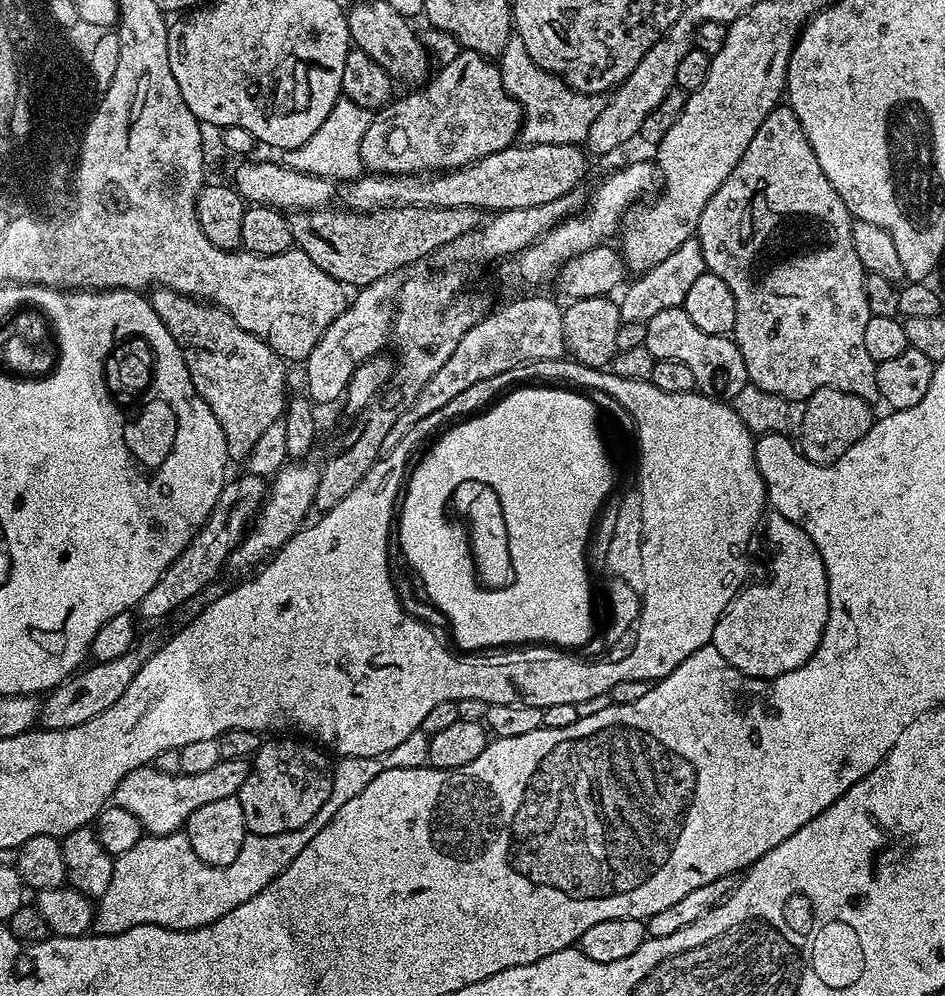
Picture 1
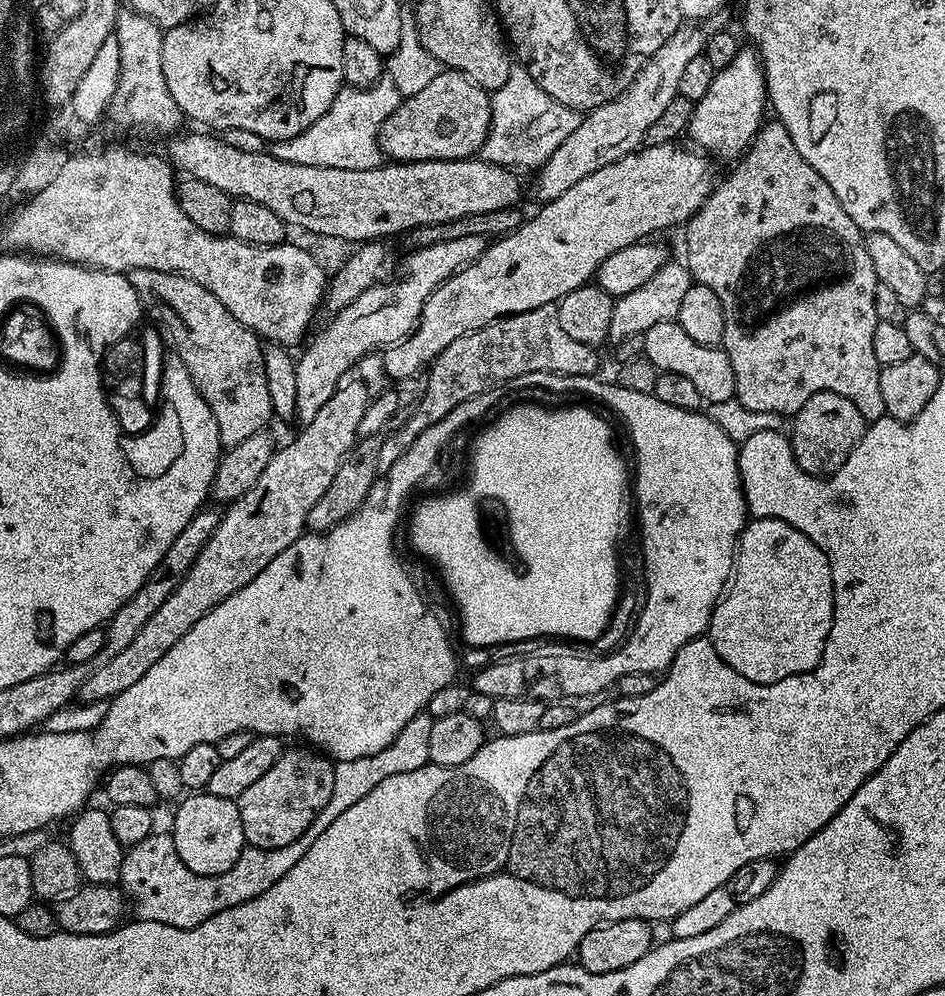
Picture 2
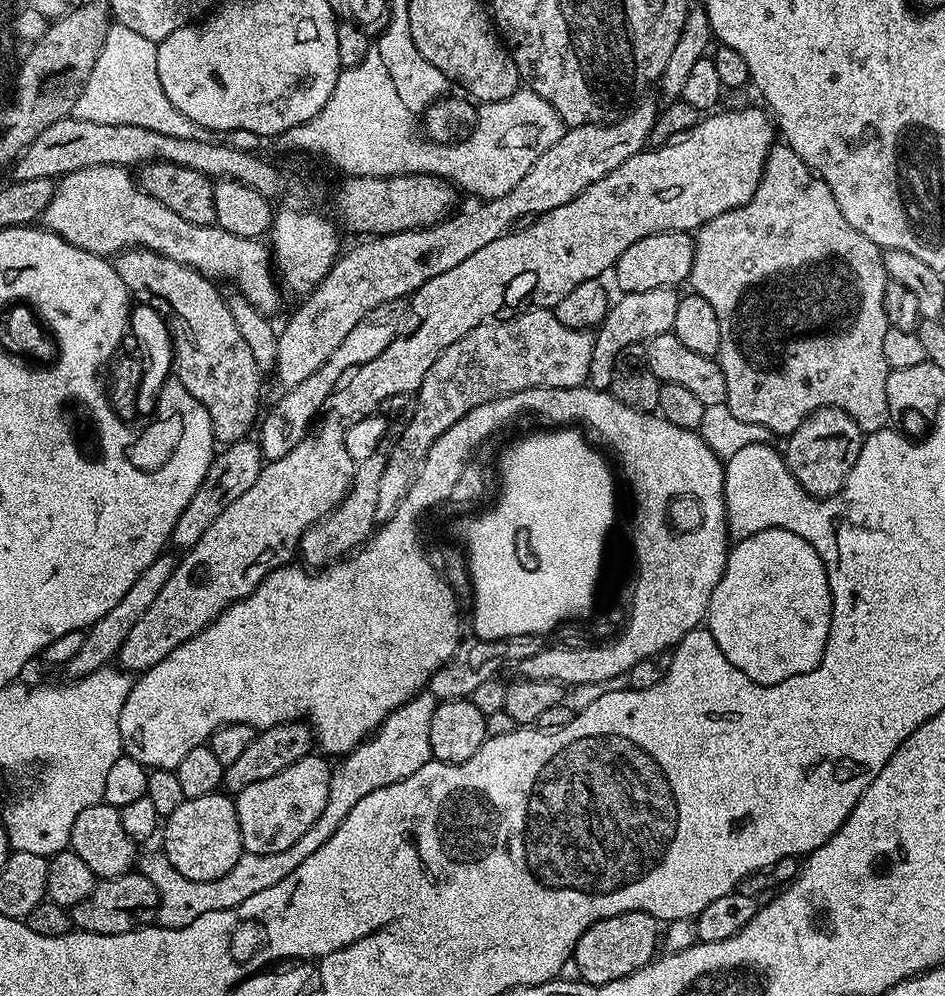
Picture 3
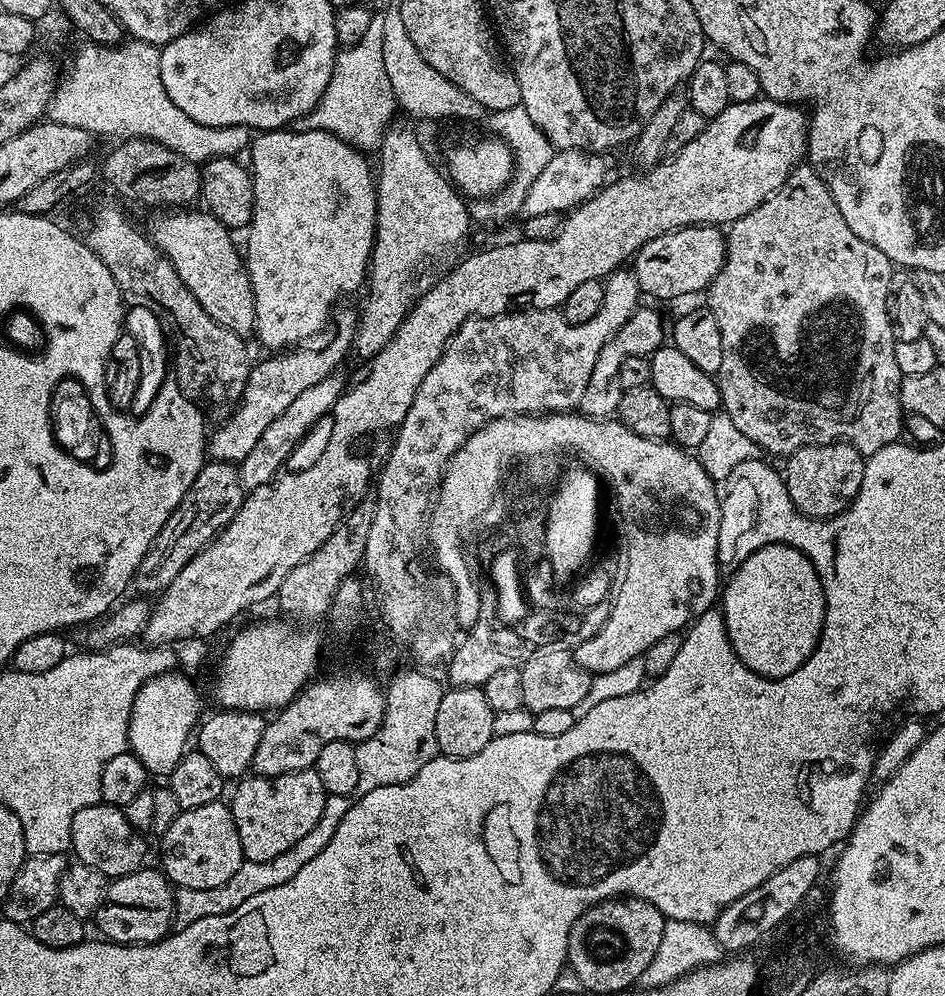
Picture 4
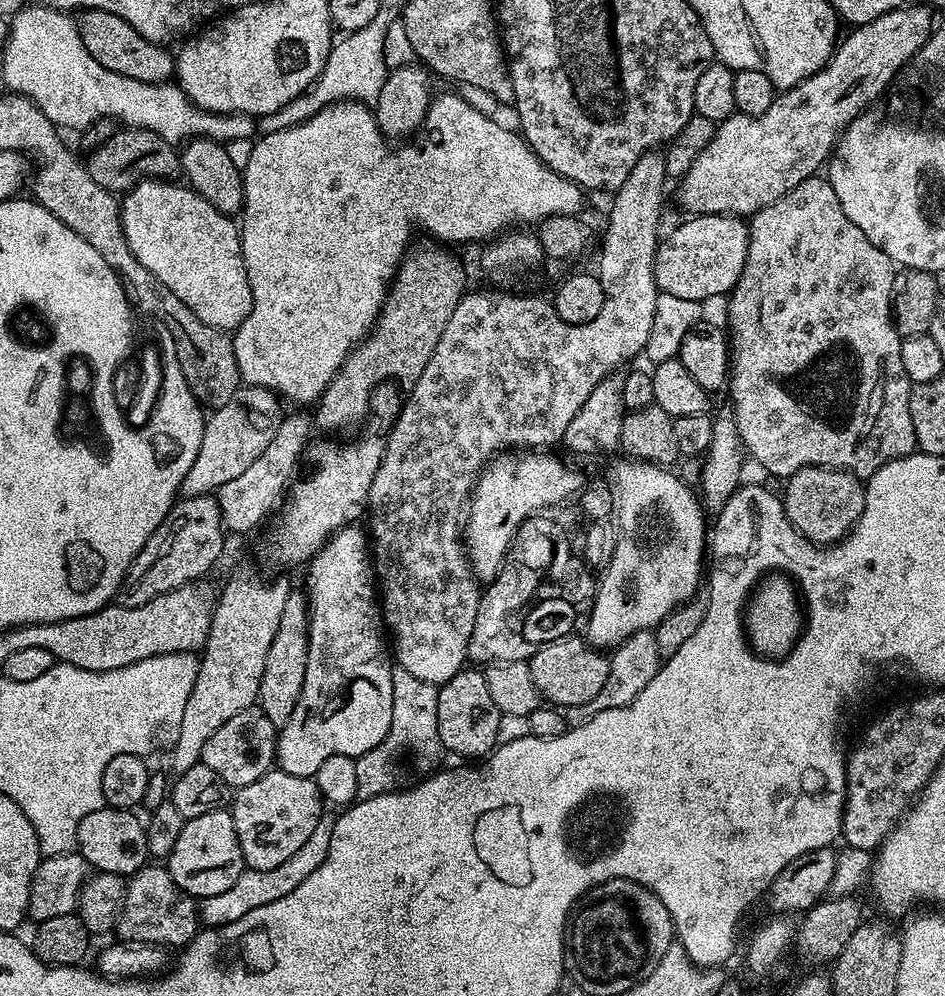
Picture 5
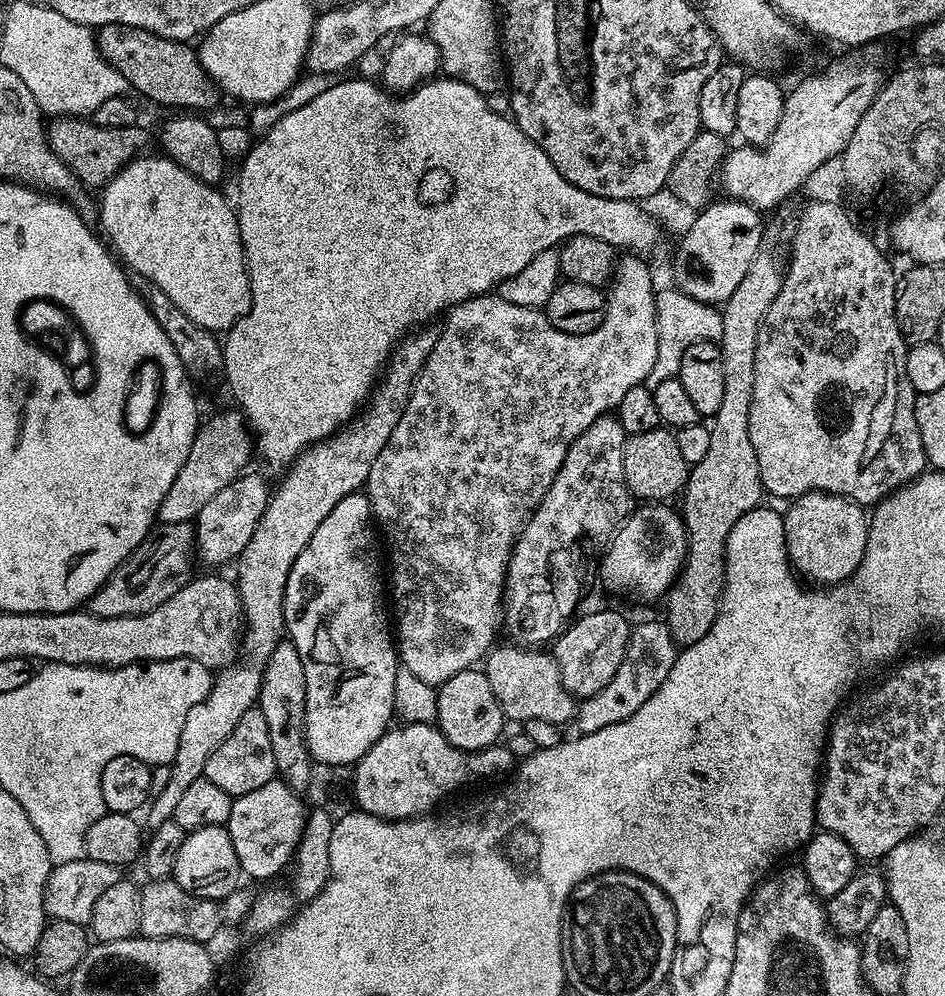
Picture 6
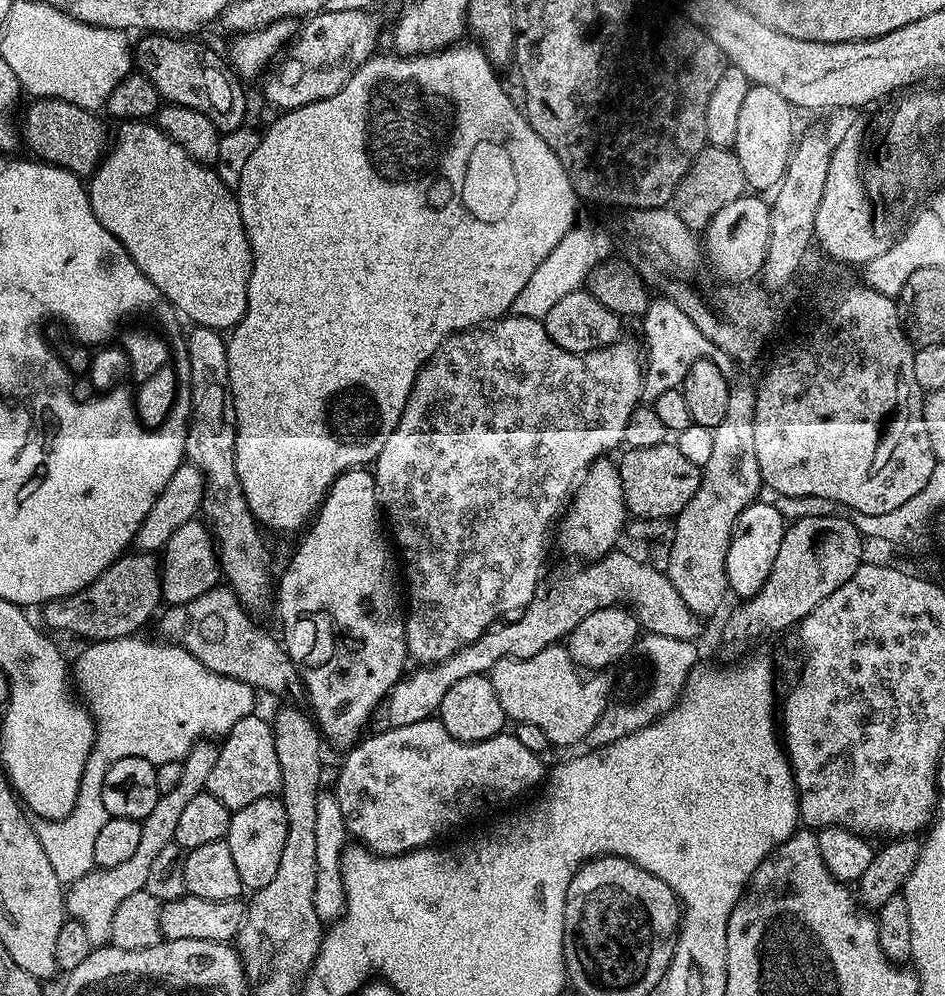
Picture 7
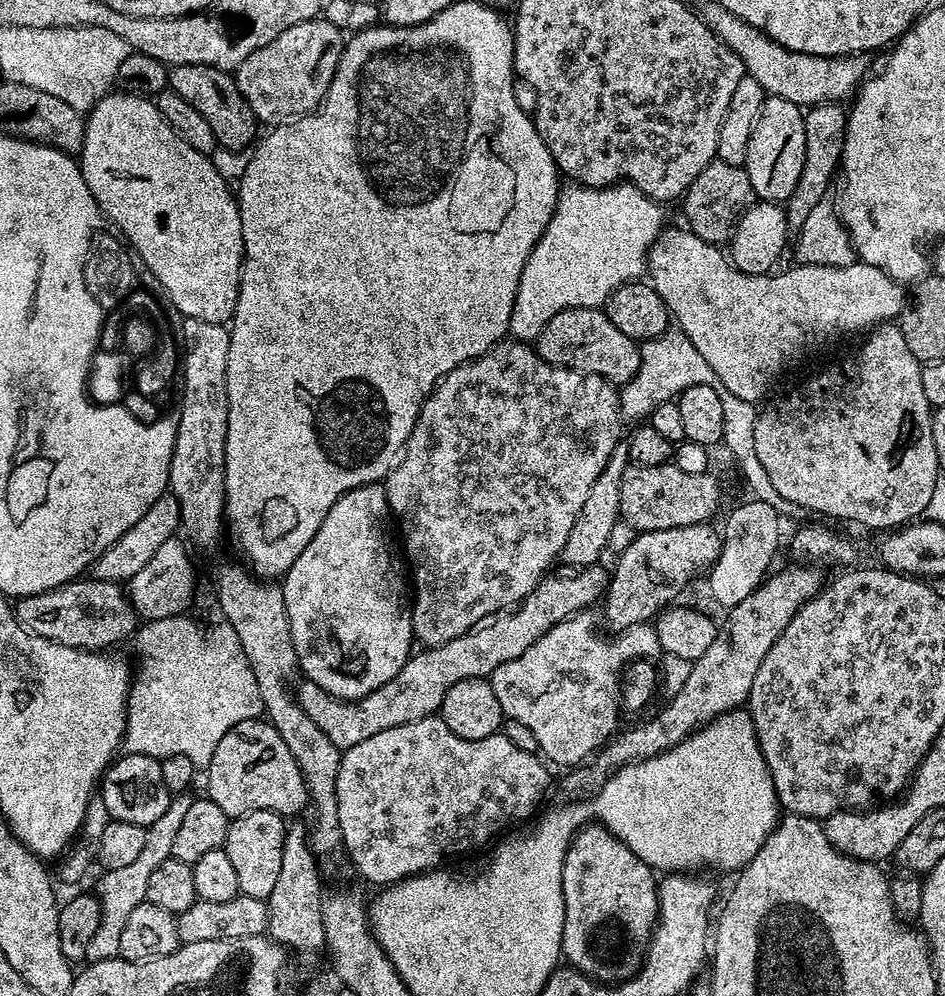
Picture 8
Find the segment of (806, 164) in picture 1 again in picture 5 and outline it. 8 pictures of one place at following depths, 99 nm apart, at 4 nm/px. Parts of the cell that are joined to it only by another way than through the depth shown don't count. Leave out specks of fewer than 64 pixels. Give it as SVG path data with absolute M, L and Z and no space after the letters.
M820 174L806 178L806 182L798 182L790 194L752 213L747 225L746 262L738 282L727 297L726 323L730 333L730 375L726 392L732 395L730 414L738 426L745 453L751 459L753 456L770 475L779 478L793 476L803 468L840 468L843 472L853 472L855 476L867 478L875 474L887 460L911 456L918 448L914 422L910 422L910 394L914 385L908 379L906 370L902 370L902 338L896 333L896 326L892 322L892 283L897 274L892 259L878 250L878 246L874 246L874 242L870 242L870 238L866 238L866 234L862 234L862 230L858 230L850 218L846 218L842 202L838 202L838 194L834 194L834 186L830 186L828 179Z

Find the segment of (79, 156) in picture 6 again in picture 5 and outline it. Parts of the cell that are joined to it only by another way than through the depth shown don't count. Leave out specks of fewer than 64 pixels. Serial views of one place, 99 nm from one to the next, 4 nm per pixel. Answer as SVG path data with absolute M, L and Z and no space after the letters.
M127 126L117 131L102 146L93 149L87 157L86 167L91 180L113 194L123 194L146 177L173 179L181 171L179 151L161 135L145 128Z

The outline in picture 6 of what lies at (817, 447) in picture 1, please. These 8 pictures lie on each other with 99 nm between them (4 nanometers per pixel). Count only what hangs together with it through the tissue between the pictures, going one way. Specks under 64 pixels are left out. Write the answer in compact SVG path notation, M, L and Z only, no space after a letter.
M807 492L791 501L783 518L788 563L805 581L831 586L851 579L864 557L870 523L869 513L861 505L848 496Z

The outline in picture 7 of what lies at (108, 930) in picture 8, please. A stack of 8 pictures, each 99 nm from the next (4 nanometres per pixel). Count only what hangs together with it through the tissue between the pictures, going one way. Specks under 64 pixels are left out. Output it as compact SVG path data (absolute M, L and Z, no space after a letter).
M197 742L192 745L187 756L182 761L182 778L174 790L161 795L158 806L150 810L150 814L142 822L142 842L138 842L138 850L134 858L121 862L113 868L93 868L90 874L82 874L73 884L67 885L64 894L64 907L67 915L73 920L82 922L86 926L86 938L94 946L104 946L110 941L110 922L114 922L114 910L130 898L130 894L143 892L146 878L150 875L150 866L159 852L167 844L176 839L178 821L184 813L185 807L190 803L194 794L205 791L208 787L210 770L214 770L214 762L218 762L218 747L212 742Z

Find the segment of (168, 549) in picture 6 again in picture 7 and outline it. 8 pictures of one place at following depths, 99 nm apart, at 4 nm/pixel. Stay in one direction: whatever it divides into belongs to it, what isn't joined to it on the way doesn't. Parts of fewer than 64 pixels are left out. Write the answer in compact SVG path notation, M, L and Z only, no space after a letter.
M151 552L132 555L121 556L102 574L98 574L94 582L90 582L74 595L54 598L43 605L43 627L53 633L65 632L68 636L81 636L84 642L117 640L123 636L137 635L141 631L140 627L152 615L152 619L157 615L162 604L160 564Z

